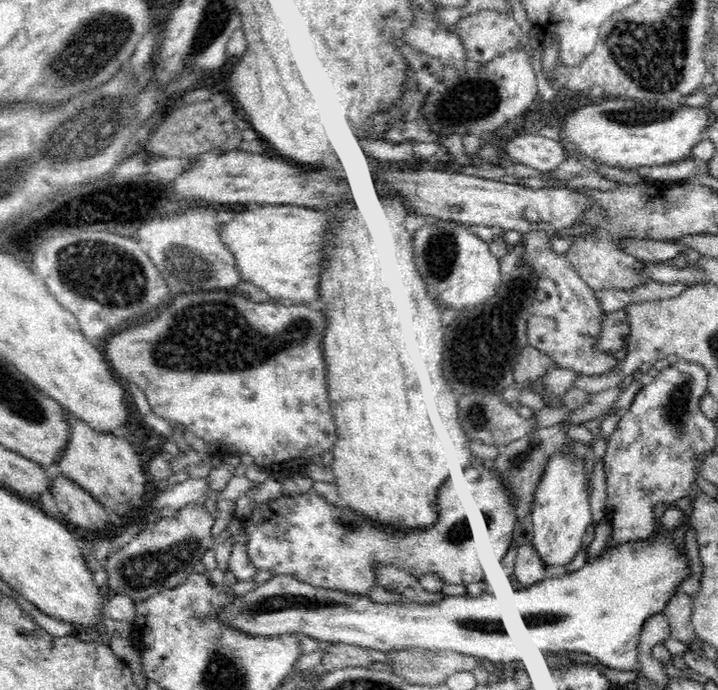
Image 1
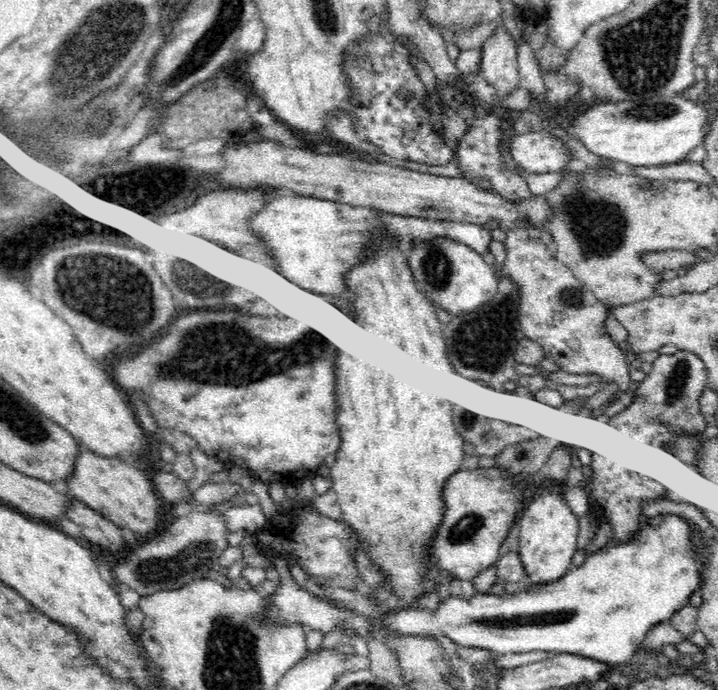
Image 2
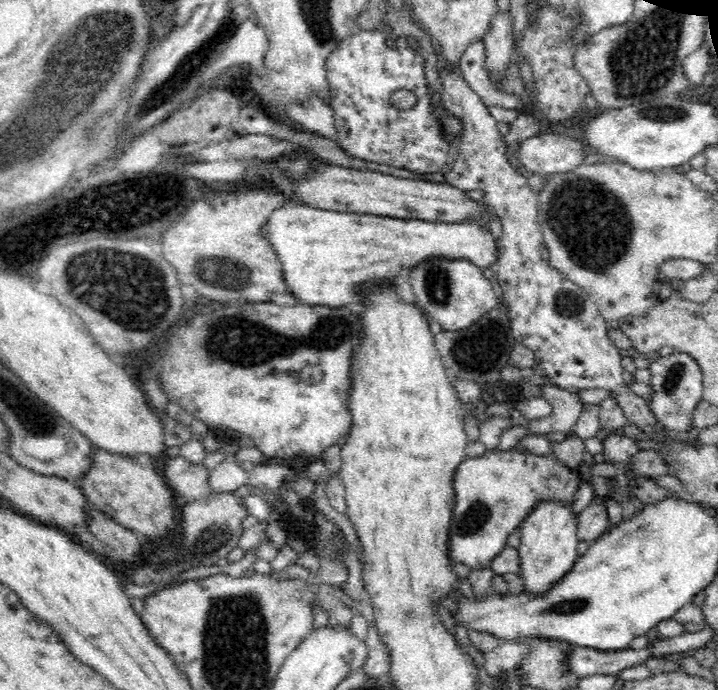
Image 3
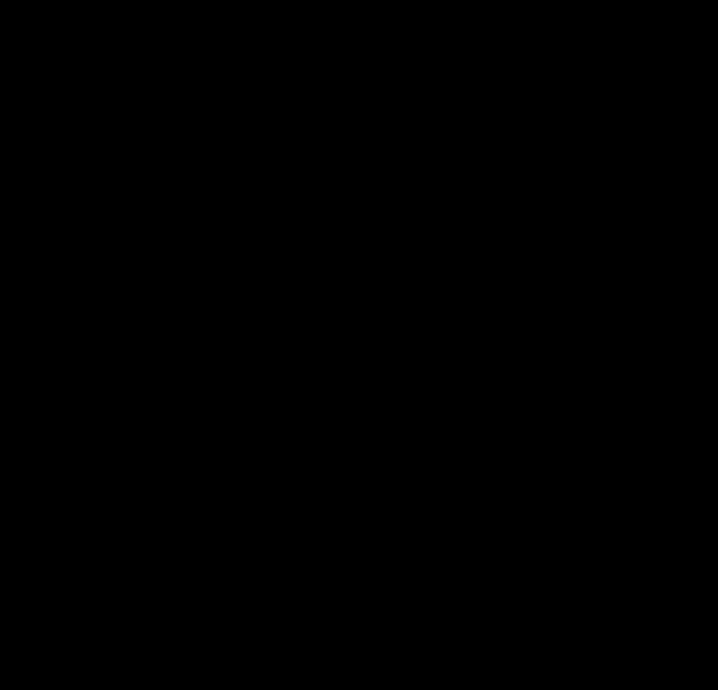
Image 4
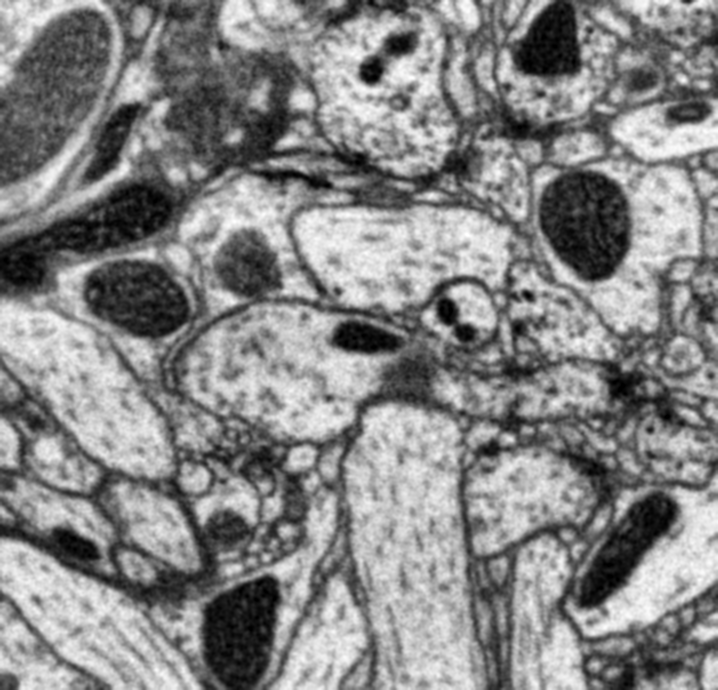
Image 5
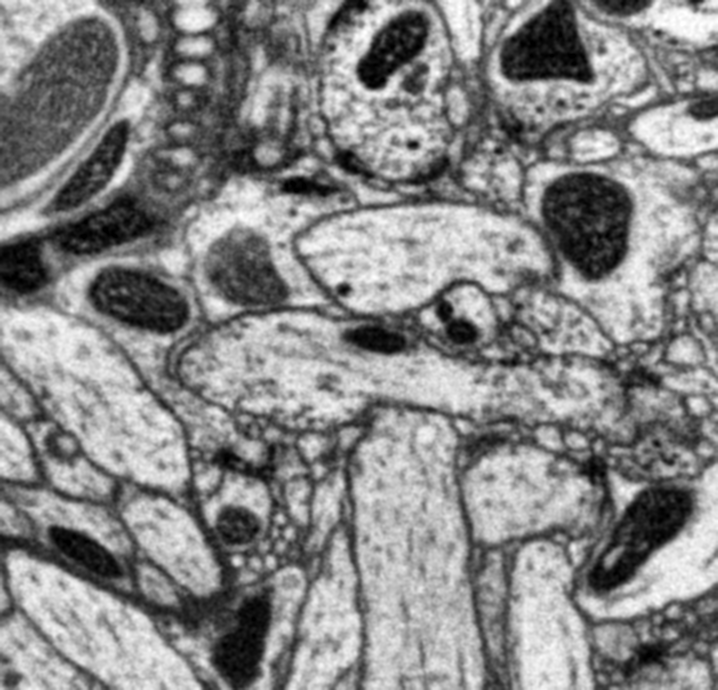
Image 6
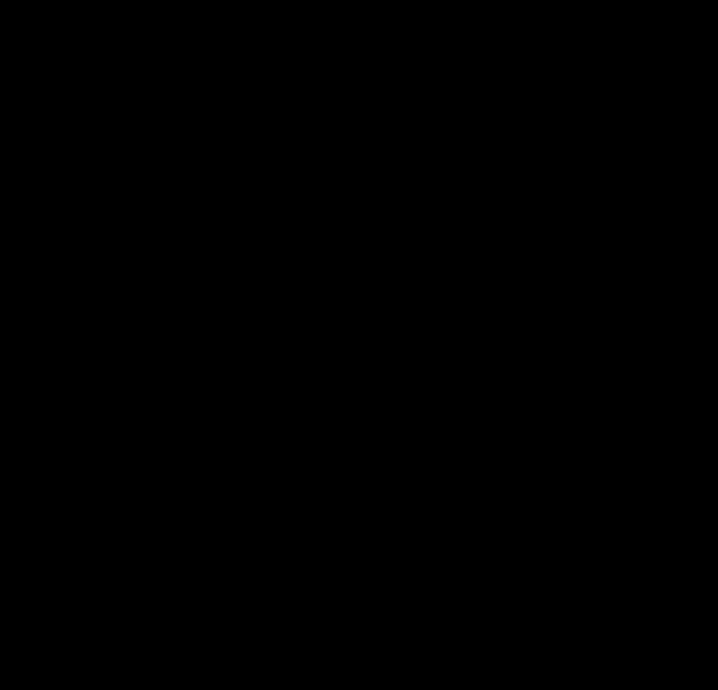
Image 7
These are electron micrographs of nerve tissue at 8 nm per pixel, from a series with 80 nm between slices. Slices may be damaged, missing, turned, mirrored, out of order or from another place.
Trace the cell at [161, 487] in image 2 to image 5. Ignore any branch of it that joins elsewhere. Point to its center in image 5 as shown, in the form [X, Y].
[193, 478]

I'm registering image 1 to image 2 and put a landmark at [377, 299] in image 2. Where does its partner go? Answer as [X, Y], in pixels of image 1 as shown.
[362, 308]

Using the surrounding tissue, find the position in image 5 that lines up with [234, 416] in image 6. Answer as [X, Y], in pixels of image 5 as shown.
[229, 417]

